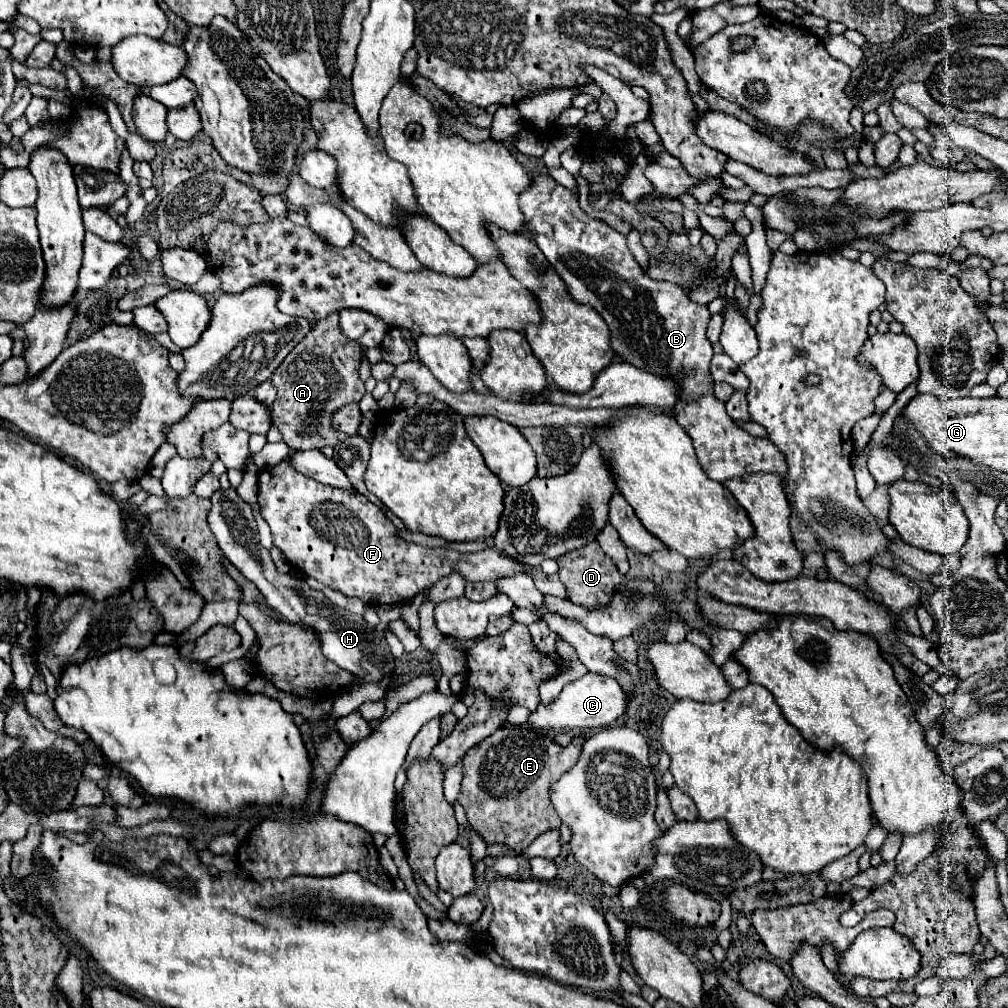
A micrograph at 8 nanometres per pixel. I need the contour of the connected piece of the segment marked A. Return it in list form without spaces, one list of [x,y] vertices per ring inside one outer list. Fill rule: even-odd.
[[[330,313],[324,321],[316,323],[312,331],[288,353],[288,357],[282,361],[282,365],[276,369],[272,375],[270,383],[276,387],[278,397],[272,407],[272,423],[278,427],[282,433],[282,441],[292,447],[292,449],[322,449],[326,445],[334,447],[340,439],[342,433],[332,431],[330,421],[332,413],[348,403],[358,403],[364,397],[364,383],[358,377],[360,369],[360,357],[362,357],[362,347],[356,345],[356,341],[348,339],[342,335],[340,325],[338,325],[338,313]]]

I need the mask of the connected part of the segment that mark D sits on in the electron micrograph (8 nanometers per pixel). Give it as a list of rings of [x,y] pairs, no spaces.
[[[592,541],[572,553],[566,553],[564,557],[558,559],[558,565],[560,565],[558,575],[564,587],[568,589],[570,601],[576,605],[584,605],[586,609],[598,609],[608,605],[608,601],[612,601],[612,593],[616,591],[616,587],[620,587],[622,575],[618,573],[616,563],[600,549],[598,541]]]

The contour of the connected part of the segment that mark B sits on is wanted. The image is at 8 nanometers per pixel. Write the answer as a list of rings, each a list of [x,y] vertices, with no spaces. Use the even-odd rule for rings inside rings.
[[[532,173],[530,187],[520,193],[520,211],[526,219],[526,229],[562,277],[568,295],[576,299],[576,303],[594,307],[606,321],[614,355],[652,375],[678,381],[680,389],[672,415],[690,435],[704,473],[718,483],[750,473],[778,473],[784,479],[784,455],[770,441],[752,437],[736,427],[724,403],[716,401],[712,393],[710,359],[714,351],[706,339],[706,325],[710,321],[708,307],[694,303],[688,293],[674,283],[646,277],[626,247],[626,235],[600,219],[592,219],[580,207],[576,195],[552,177]]]

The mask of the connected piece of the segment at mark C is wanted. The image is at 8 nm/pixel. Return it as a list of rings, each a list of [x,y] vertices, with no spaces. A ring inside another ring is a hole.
[[[586,673],[584,677],[568,683],[558,699],[544,707],[538,705],[538,711],[530,715],[530,723],[544,729],[556,729],[556,731],[584,731],[584,729],[596,729],[596,727],[608,727],[616,723],[624,713],[628,711],[628,693],[618,685],[616,679],[600,675],[600,673]]]

